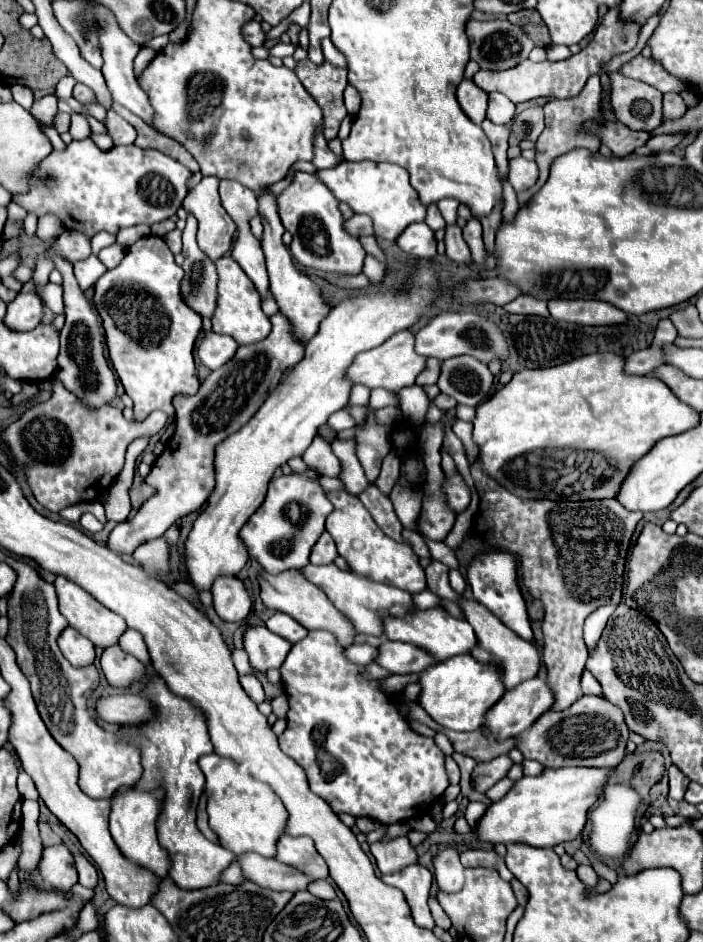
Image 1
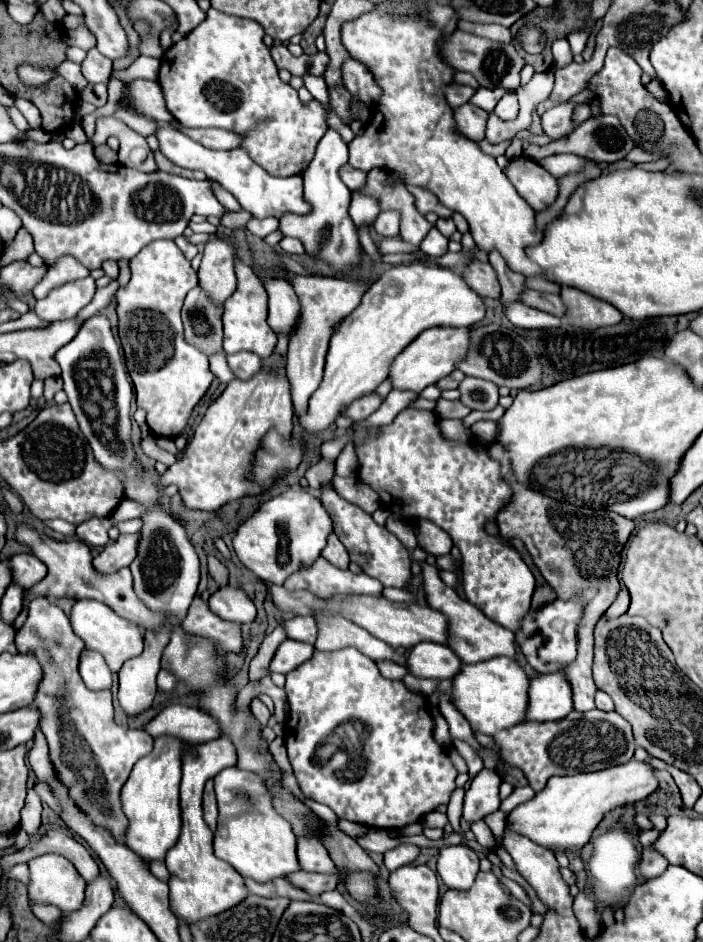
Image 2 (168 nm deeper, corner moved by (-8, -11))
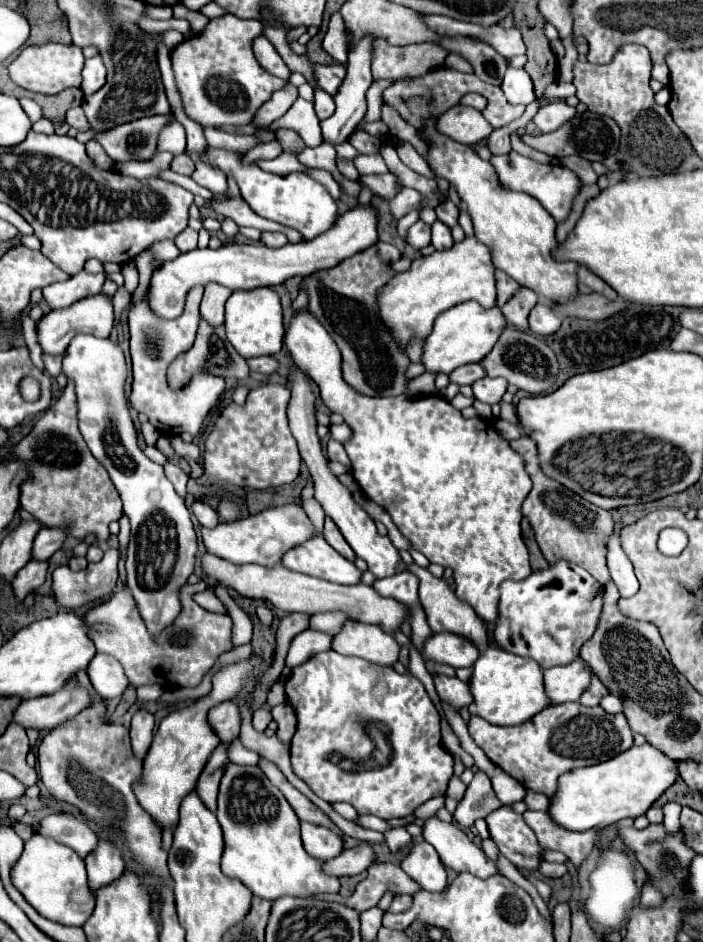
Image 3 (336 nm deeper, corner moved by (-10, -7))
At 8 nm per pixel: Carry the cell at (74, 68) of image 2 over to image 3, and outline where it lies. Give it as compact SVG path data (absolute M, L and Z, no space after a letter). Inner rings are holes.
M42 44L42 46L28 46L24 48L8 66L10 78L20 86L30 92L42 92L42 94L58 94L66 88L80 86L82 82L82 66L84 66L84 54L82 48L70 44Z

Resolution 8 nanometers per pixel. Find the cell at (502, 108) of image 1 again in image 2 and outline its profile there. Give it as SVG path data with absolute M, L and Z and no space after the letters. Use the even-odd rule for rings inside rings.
M510 92L504 94L500 98L500 102L496 104L494 114L500 116L502 120L514 120L518 116L518 98L516 98L516 94L510 94Z

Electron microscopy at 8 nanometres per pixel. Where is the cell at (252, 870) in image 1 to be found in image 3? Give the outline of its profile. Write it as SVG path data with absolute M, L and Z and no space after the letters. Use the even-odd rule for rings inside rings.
M362 842L356 848L342 850L342 856L336 856L334 860L328 860L324 864L324 872L330 874L330 876L336 876L336 878L354 876L354 874L364 872L374 860L376 860L374 848L366 842Z

